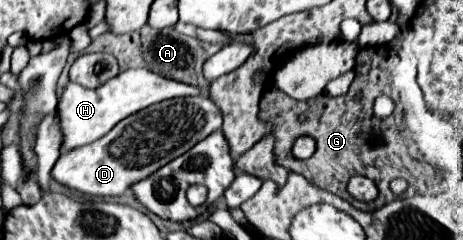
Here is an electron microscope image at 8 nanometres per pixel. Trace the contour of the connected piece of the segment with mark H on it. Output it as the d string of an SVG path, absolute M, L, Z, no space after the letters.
M146 68L124 70L94 90L68 82L56 108L60 118L60 132L62 132L62 152L70 152L74 148L96 142L98 138L108 134L120 120L148 108L150 104L178 96L192 96L192 94L200 94L200 90L192 88L190 84L180 84L176 80L168 80L164 76L152 74Z

